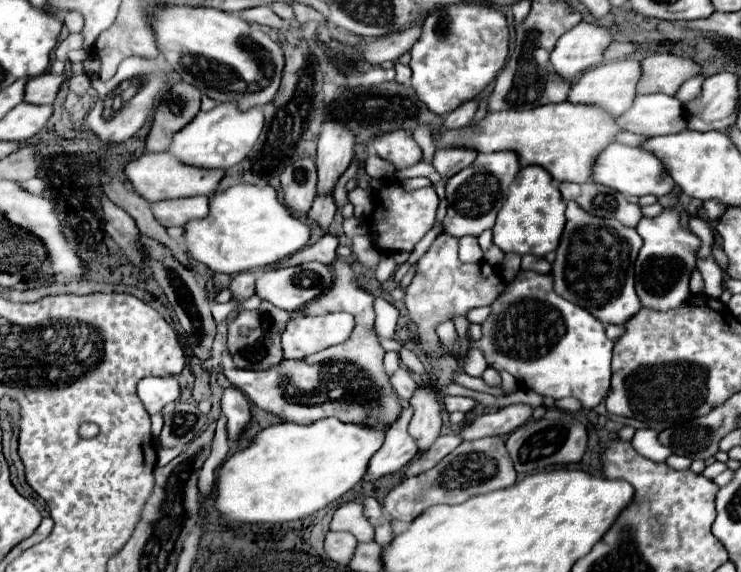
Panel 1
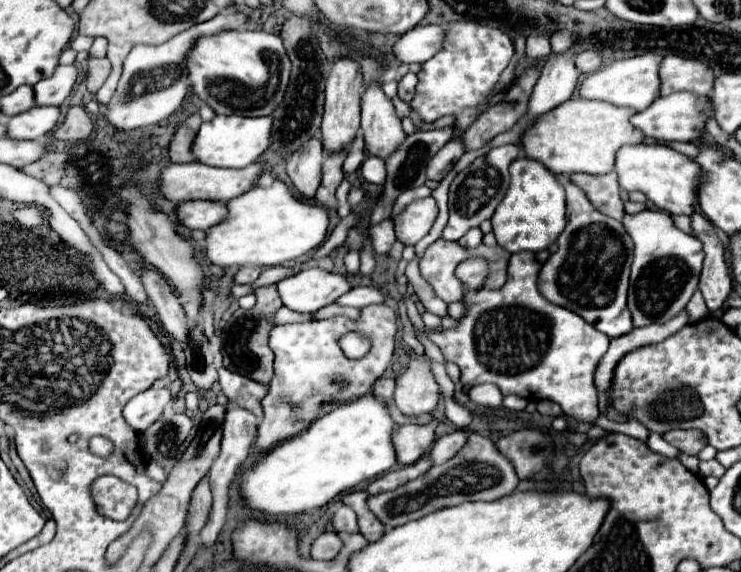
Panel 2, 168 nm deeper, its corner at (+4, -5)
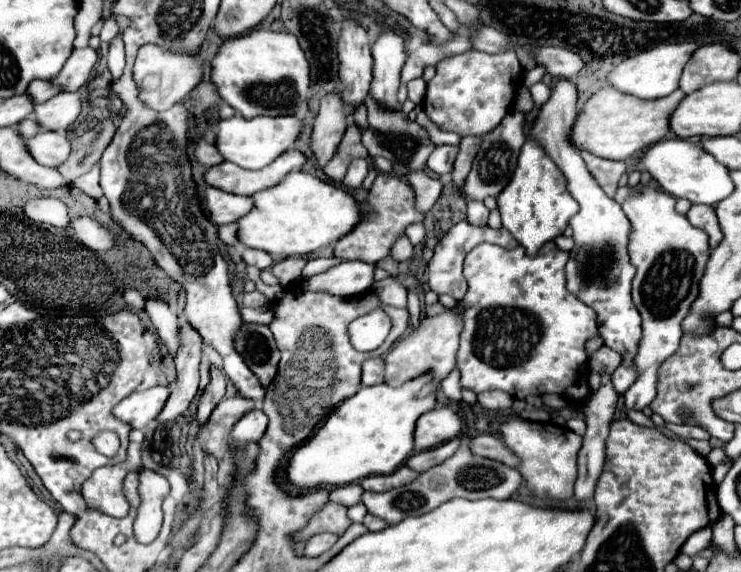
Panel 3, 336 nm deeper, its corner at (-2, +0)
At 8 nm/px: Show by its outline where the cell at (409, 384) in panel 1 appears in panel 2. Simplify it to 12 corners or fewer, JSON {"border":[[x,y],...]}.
{"border":[[380,378],[372,384],[372,394],[392,398],[394,380]]}

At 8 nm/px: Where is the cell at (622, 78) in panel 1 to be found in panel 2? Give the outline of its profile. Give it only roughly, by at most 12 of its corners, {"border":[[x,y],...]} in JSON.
{"border":[[662,56],[616,60],[580,96],[642,110],[660,96]]}

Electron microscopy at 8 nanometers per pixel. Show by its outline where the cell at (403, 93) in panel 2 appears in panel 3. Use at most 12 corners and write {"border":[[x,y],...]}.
{"border":[[422,77],[408,83],[408,99],[420,105],[426,93]]}

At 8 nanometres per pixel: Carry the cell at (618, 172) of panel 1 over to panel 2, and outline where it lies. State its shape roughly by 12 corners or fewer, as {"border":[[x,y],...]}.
{"border":[[662,144],[622,146],[622,190],[690,216],[704,170]]}

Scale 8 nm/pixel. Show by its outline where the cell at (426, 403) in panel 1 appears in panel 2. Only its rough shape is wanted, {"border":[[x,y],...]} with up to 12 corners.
{"border":[[410,358],[396,374],[394,404],[416,416],[440,398],[430,362]]}

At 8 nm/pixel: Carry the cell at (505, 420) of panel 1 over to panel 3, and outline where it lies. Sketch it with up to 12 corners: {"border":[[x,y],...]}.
{"border":[[460,437],[442,443],[434,449],[420,451],[406,461],[416,471],[452,457],[460,447]]}

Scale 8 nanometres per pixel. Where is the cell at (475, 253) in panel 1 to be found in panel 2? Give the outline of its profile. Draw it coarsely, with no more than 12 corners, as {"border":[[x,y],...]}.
{"border":[[470,228],[458,242],[476,248],[482,242],[482,230]]}

